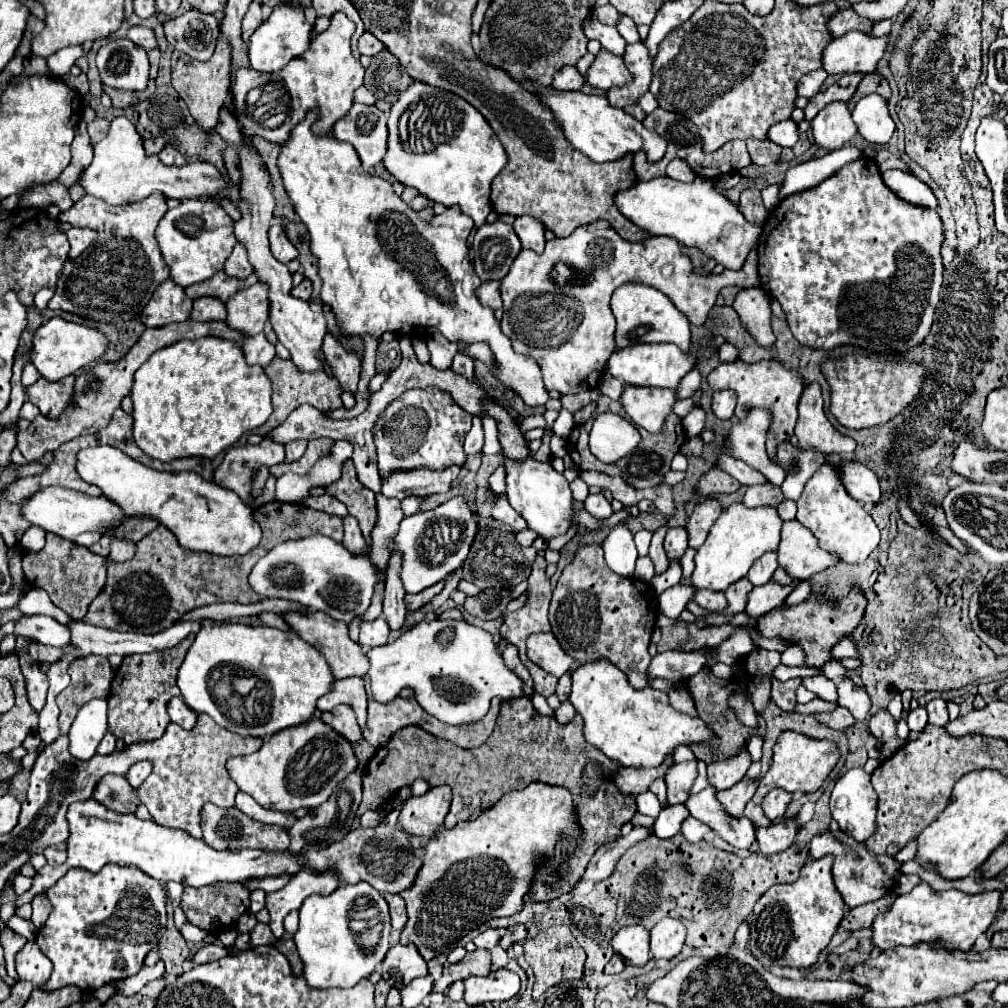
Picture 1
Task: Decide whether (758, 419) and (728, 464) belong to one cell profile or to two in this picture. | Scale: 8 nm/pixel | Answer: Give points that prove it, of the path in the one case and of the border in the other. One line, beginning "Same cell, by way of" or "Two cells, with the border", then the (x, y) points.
Two cells, with the border (720, 454), (729, 454), (729, 456), (745, 461), (750, 467), (762, 473), (766, 477), (767, 482)

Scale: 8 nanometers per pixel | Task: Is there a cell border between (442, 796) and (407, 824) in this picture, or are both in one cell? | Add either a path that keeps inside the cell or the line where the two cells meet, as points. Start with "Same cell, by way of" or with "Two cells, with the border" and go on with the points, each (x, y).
Same cell, by way of (427, 815)

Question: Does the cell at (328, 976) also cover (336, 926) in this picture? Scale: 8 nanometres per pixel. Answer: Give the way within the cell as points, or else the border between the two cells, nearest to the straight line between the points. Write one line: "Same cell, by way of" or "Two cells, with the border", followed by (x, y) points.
Same cell, by way of (329, 951)

